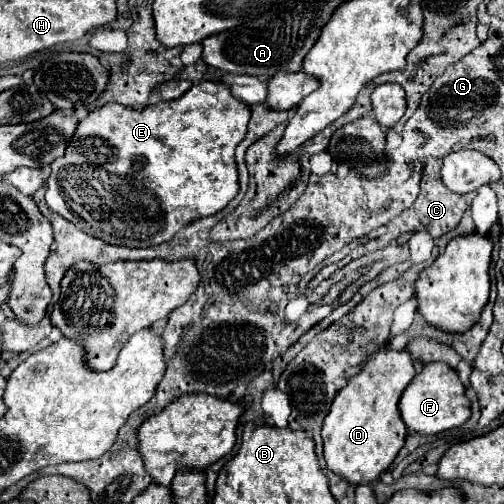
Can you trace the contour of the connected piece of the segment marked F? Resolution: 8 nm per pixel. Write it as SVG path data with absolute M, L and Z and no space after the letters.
M444 363L424 365L422 371L404 389L398 407L406 427L422 435L436 435L448 431L460 427L470 419L470 399L466 397L466 387L458 379L458 373L452 367L444 367Z

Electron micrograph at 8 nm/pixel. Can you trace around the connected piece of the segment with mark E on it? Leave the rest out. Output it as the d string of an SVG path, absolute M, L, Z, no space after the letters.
M200 81L196 85L192 85L192 89L188 93L184 93L180 99L176 101L160 101L156 105L146 105L144 109L134 109L134 107L124 107L120 103L106 103L100 109L94 109L92 113L88 113L76 127L74 137L68 143L68 149L64 153L64 157L52 161L52 173L46 181L46 203L48 207L62 215L64 219L68 219L72 225L80 227L80 231L98 237L106 243L112 245L124 245L124 247L154 247L160 245L164 241L170 241L182 227L186 227L188 223L214 215L218 211L222 211L238 193L238 171L236 171L236 161L234 161L234 149L236 145L244 139L246 135L246 125L250 121L250 107L240 101L234 99L228 91L228 87L224 87L224 83L218 81Z

